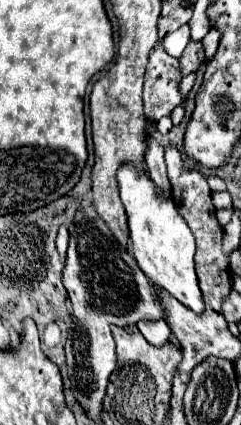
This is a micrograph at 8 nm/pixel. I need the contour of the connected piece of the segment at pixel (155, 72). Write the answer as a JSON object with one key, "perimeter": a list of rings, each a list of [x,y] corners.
{"perimeter":[[[162,43],[150,51],[150,59],[144,73],[144,113],[150,121],[158,121],[172,113],[182,103],[178,83],[182,75],[178,59],[172,59]]]}

